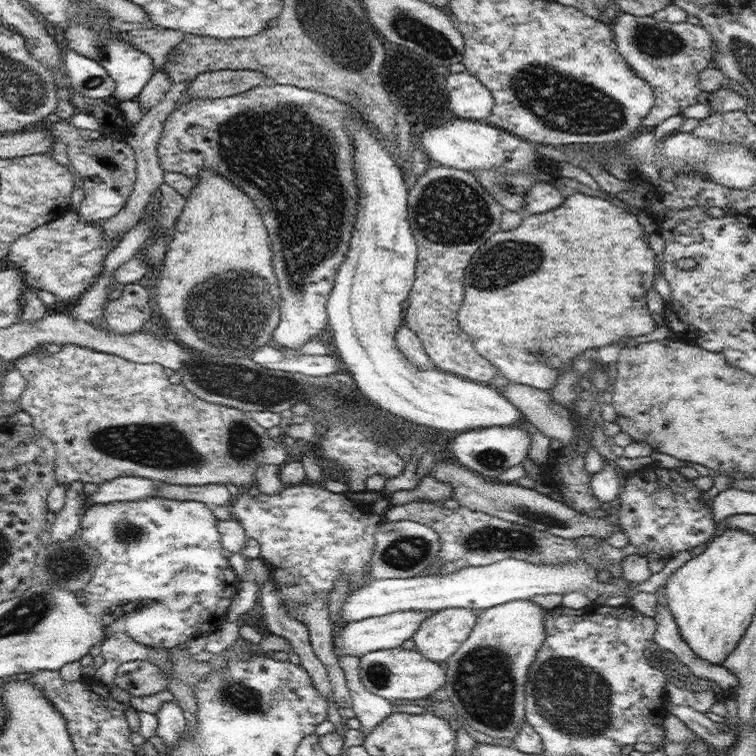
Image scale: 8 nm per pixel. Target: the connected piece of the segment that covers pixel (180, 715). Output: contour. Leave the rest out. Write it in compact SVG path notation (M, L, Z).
M176 700L164 702L156 716L159 722L158 736L161 737L167 749L177 748L177 743L187 728L182 707L178 705Z

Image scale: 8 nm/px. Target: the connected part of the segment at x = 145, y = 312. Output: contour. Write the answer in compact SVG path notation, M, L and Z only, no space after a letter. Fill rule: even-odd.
M138 283L126 285L122 296L112 300L106 307L103 317L108 331L121 336L129 336L145 330L155 316L155 306L151 305L148 287Z

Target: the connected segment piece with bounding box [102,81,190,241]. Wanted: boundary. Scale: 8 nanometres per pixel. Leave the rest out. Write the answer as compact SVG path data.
M189 82L172 83L170 90L164 94L164 98L158 102L156 106L149 108L143 115L140 121L134 125L134 129L130 133L126 134L126 141L132 147L134 152L135 161L137 164L137 177L135 180L134 188L126 200L126 206L108 220L102 222L102 231L104 231L104 239L106 241L112 241L112 239L122 239L136 223L138 219L144 214L144 209L149 204L157 200L160 186L164 183L165 170L160 166L157 146L160 136L162 136L162 128L168 115L174 110L176 102L182 98L183 94L188 89Z

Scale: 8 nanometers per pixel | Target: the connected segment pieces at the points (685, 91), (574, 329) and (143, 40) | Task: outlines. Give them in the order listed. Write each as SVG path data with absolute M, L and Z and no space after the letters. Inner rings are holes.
M621 12L611 22L611 27L622 58L626 59L636 75L652 87L654 104L642 120L646 128L656 128L667 118L682 114L685 108L698 102L698 94L702 92L700 72L715 67L716 52L712 35L702 25L687 21L658 21L652 16L634 16Z
M569 192L565 200L566 202L562 204L564 208L554 208L550 212L524 215L516 230L500 230L478 248L465 270L465 298L457 314L459 328L466 332L471 340L474 340L478 354L498 367L502 376L512 383L547 391L558 384L558 376L562 376L562 372L572 368L572 364L575 362L574 358L584 354L588 348L608 346L620 338L628 338L632 342L634 337L647 335L658 328L646 304L646 294L653 288L654 274L657 274L656 262L654 262L655 255L648 246L648 240L644 238L644 230L642 230L638 218L634 214L626 212L624 208L612 204L610 200L600 198L600 196ZM532 246L534 246L534 278L532 278Z
M130 24L130 30L119 32L118 36L136 46L138 50L148 53L152 57L153 66L156 70L160 70L166 64L167 54L182 42L186 33L160 26Z

